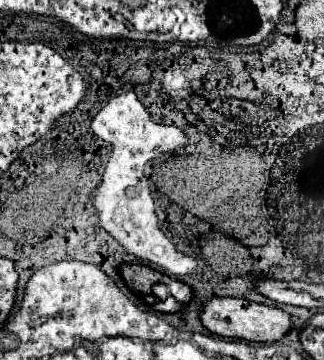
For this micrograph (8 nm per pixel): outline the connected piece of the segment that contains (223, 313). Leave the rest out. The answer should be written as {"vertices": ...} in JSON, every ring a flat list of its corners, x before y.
{"vertices":[[212,298,204,304,204,314,200,316,206,330,228,336,228,338,240,338,248,342,276,342,284,338,292,328,292,316,276,306,256,304,240,298]]}

